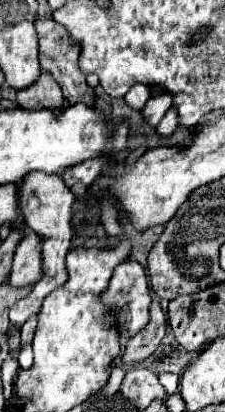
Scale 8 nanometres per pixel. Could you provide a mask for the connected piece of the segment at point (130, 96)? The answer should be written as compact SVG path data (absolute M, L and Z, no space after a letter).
M133 85L133 87L129 89L129 93L125 95L125 103L127 103L131 109L141 111L149 97L151 97L151 91L149 91L147 85Z

